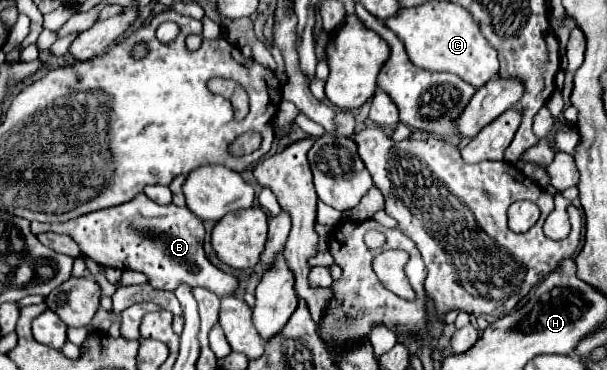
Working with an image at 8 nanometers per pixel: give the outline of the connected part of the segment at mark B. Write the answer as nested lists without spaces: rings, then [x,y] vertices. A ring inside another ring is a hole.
[[[140,195],[134,201],[100,209],[94,213],[86,213],[82,217],[70,219],[66,223],[38,223],[32,221],[32,233],[42,231],[56,231],[70,235],[82,253],[92,257],[102,267],[116,267],[116,269],[130,269],[144,273],[148,283],[154,289],[162,291],[176,291],[180,285],[204,287],[214,291],[216,295],[224,297],[234,293],[236,277],[222,273],[216,269],[204,255],[204,225],[188,207],[166,205],[162,211],[150,203],[146,195]]]

